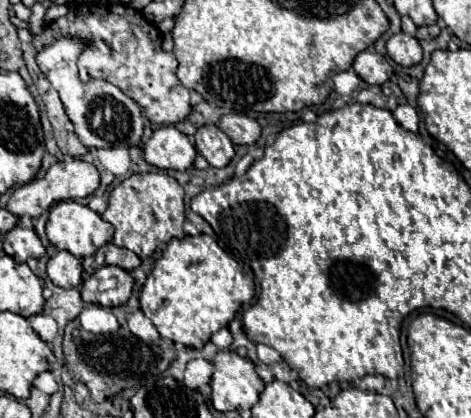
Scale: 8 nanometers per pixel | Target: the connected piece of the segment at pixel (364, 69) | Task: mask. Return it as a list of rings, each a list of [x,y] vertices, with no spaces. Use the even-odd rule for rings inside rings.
[[[366,49],[360,55],[356,55],[352,67],[358,73],[358,77],[370,85],[382,85],[392,75],[390,63],[374,49]]]

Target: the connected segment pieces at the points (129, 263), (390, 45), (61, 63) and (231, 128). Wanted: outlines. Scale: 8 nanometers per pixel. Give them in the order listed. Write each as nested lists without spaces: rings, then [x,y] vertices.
[[[106,243],[102,247],[104,255],[106,255],[106,265],[118,265],[126,271],[132,271],[140,265],[140,257],[128,249],[122,249],[122,247],[116,247],[114,243]]]
[[[400,31],[386,41],[386,49],[388,49],[388,55],[398,65],[410,67],[410,65],[416,65],[422,61],[422,47],[414,35]]]
[[[58,39],[52,45],[44,47],[38,55],[38,67],[42,73],[48,77],[52,87],[58,91],[66,115],[74,123],[76,135],[82,145],[86,147],[132,147],[140,145],[142,139],[142,129],[144,129],[144,113],[138,107],[134,99],[124,95],[116,85],[108,81],[90,81],[82,83],[78,77],[76,69],[76,59],[80,51],[84,49],[84,41],[74,41],[74,39]]]
[[[238,113],[224,115],[218,121],[218,127],[232,139],[234,145],[254,145],[262,133],[262,129],[254,117],[238,115]]]

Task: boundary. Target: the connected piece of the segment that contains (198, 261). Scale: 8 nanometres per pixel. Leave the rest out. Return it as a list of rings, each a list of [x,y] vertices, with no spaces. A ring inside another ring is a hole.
[[[208,235],[198,237],[184,237],[184,239],[172,239],[168,247],[164,249],[164,255],[156,261],[150,277],[146,279],[140,295],[140,309],[144,315],[154,323],[158,333],[164,339],[170,339],[174,343],[182,343],[192,349],[202,349],[212,333],[226,327],[238,309],[248,303],[254,297],[254,281],[252,277],[244,275],[238,267],[238,263]]]

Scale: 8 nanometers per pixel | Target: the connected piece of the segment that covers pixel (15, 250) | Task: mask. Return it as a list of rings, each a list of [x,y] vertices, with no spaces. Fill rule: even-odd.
[[[16,225],[12,231],[8,231],[2,241],[4,241],[4,251],[10,257],[14,257],[16,263],[24,263],[28,257],[38,259],[46,253],[36,231],[20,227],[20,225]]]

